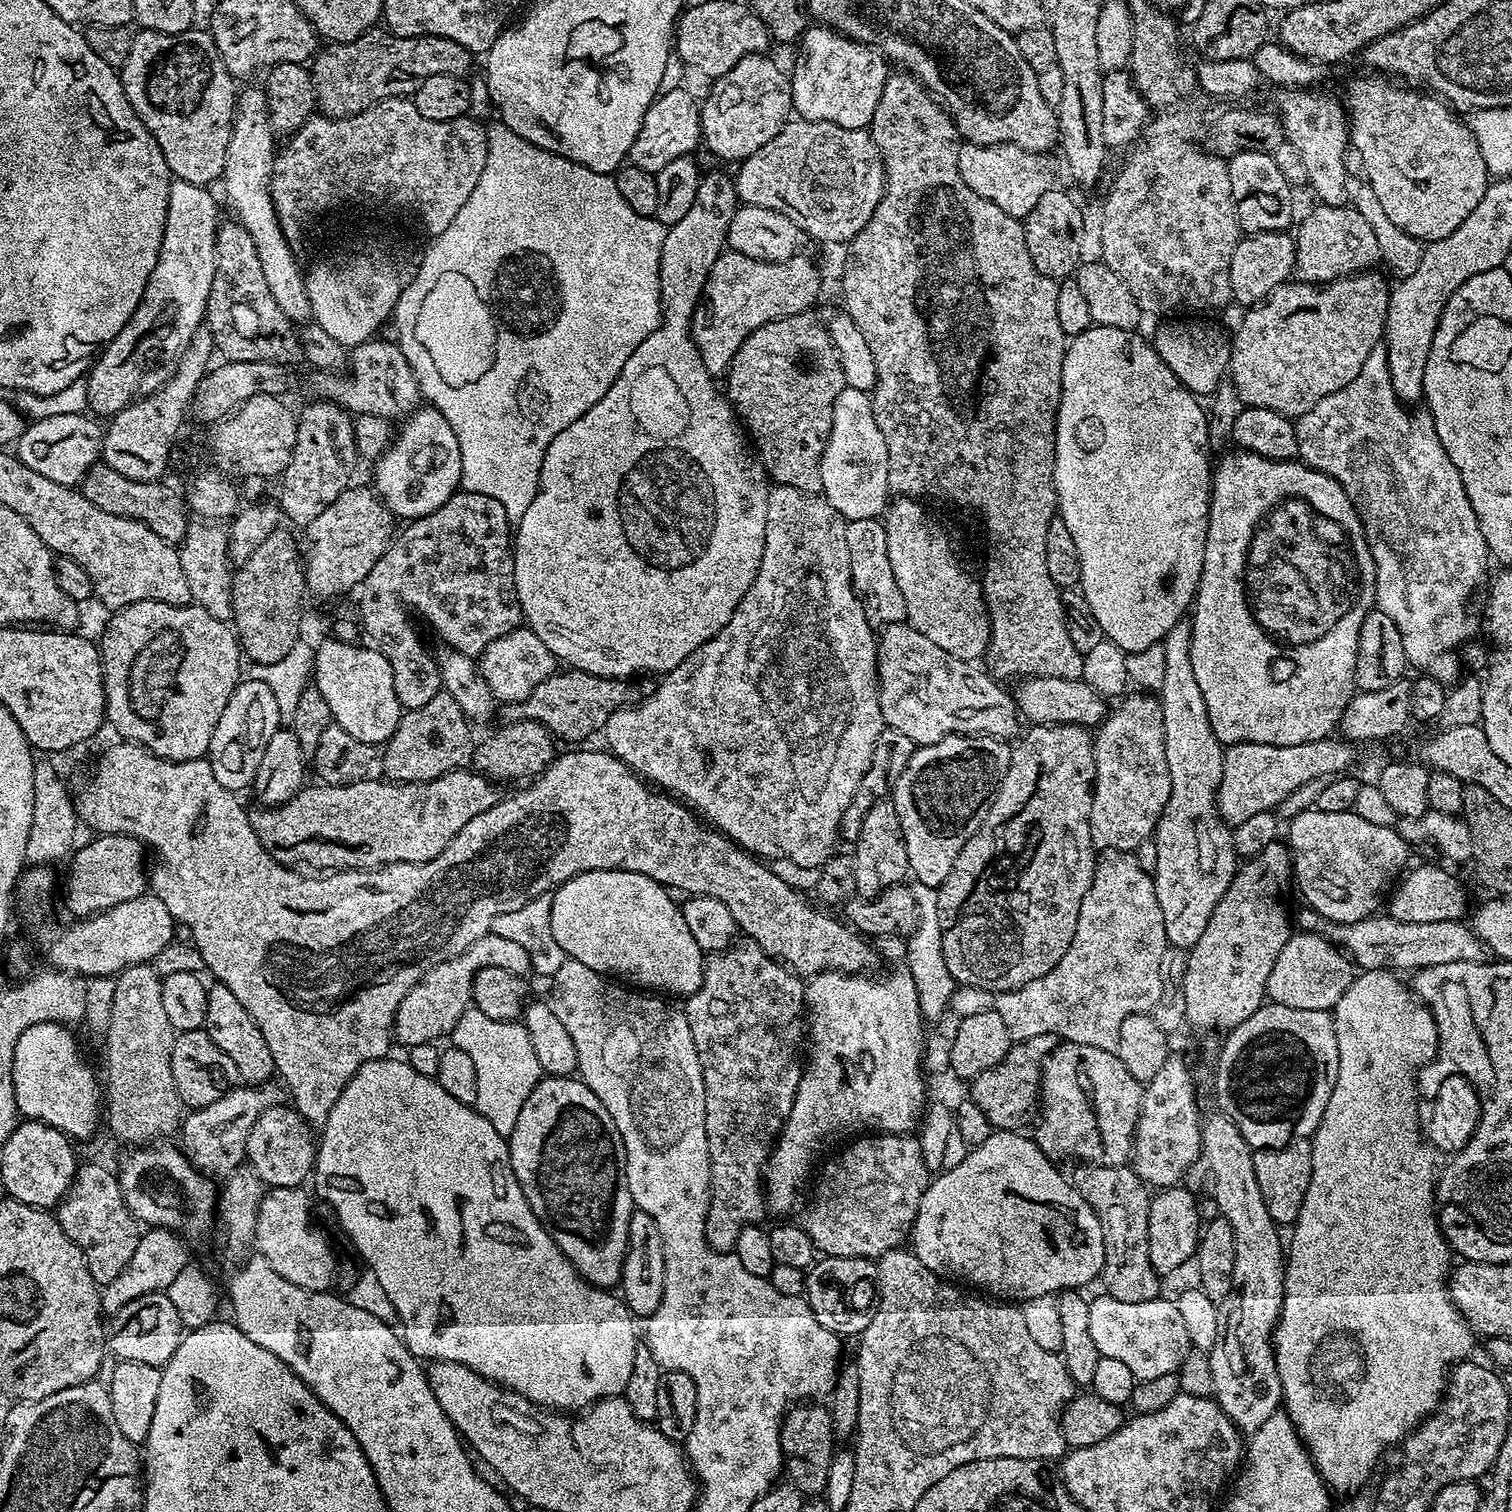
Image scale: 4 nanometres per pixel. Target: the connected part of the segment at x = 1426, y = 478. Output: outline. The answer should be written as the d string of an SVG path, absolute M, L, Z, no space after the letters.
M1378 343L1374 346L1374 350L1370 350L1366 362L1362 362L1362 370L1358 370L1358 378L1354 378L1354 382L1346 382L1346 386L1342 386L1342 390L1334 390L1334 394L1322 398L1322 402L1315 404L1309 412L1302 414L1295 421L1296 433L1298 434L1298 457L1314 470L1325 472L1327 476L1338 481L1356 507L1376 567L1375 607L1383 610L1392 619L1394 626L1398 626L1398 634L1402 634L1402 650L1406 650L1409 665L1413 669L1416 667L1417 673L1433 676L1440 684L1452 686L1462 676L1460 656L1452 651L1462 647L1479 628L1480 630L1482 628L1481 617L1479 615L1476 617L1472 613L1471 600L1472 595L1476 592L1476 587L1483 582L1484 575L1488 572L1490 553L1486 546L1486 538L1482 538L1482 526L1478 526L1474 506L1470 506L1470 498L1466 498L1466 486L1462 486L1462 474L1458 474L1458 466L1454 466L1454 462L1450 462L1450 454L1446 454L1446 450L1438 438L1438 430L1434 430L1434 418L1427 410L1412 411L1416 410L1409 410L1394 394L1394 386L1390 382L1390 368L1386 362L1386 350L1383 343Z

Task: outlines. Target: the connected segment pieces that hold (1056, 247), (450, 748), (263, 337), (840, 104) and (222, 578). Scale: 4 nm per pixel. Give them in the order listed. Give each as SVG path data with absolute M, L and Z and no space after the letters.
M1054 186L1042 198L1038 198L1038 206L1023 217L1026 246L1030 250L1030 258L1042 270L1042 274L1052 276L1057 282L1071 277L1082 263L1080 251L1084 248L1084 216L1080 208L1059 187Z
M441 690L426 702L426 706L409 708L401 715L394 734L382 748L383 775L393 782L426 782L453 772L455 768L468 768L474 747L471 727L462 706L458 706L448 692Z
M236 220L223 221L217 227L214 279L207 300L205 323L211 331L213 347L219 355L222 354L223 361L268 361L285 368L305 363L299 333L267 285L253 238Z
M827 26L805 27L798 47L800 47L800 57L797 58L792 72L790 68L792 107L795 115L802 120L834 122L843 128L867 129L874 118L874 110L878 110L878 98L882 98L884 84L890 75L889 61L875 48L859 44L848 36L841 36L839 32L833 32Z
M203 518L191 521L178 545L182 574L186 574L186 586L190 586L192 603L205 608L214 618L225 622L232 619L232 577L234 565L228 558L228 529L223 523L209 522Z

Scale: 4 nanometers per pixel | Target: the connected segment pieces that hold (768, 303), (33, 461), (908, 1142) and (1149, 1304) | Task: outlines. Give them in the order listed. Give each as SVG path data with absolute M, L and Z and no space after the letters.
M731 250L721 252L708 275L698 310L692 315L690 329L700 361L714 378L727 373L738 346L755 328L771 320L809 311L820 292L820 272L805 254L788 260L755 260Z
M84 412L54 414L54 418L31 421L14 445L15 455L26 466L30 466L30 470L50 478L50 482L79 485L84 475L102 456L102 428L95 422L97 423L91 415Z
M864 1134L859 1138L853 1139L849 1148L844 1148L837 1154L833 1160L825 1159L822 1167L819 1169L820 1181L816 1184L816 1197L809 1202L804 1208L804 1220L802 1219L802 1227L806 1230L806 1234L810 1234L810 1238L814 1242L817 1253L824 1256L867 1256L869 1258L879 1258L882 1254L886 1254L890 1250L901 1247L909 1239L912 1231L912 1223L918 1214L918 1206L922 1202L922 1194L927 1190L930 1183L930 1169L926 1166L924 1155L922 1154L922 1146L919 1139L912 1134Z
M1100 1294L1097 1300L1093 1299L1090 1303L1090 1334L1094 1338L1094 1346L1098 1346L1101 1356L1106 1358L1114 1358L1118 1362L1122 1362L1130 1370L1130 1374L1136 1376L1137 1381L1149 1380L1150 1378L1158 1378L1162 1374L1170 1374L1171 1372L1179 1373L1183 1360L1187 1358L1192 1343L1190 1342L1190 1334L1186 1334L1186 1325L1182 1318L1182 1313L1179 1312L1175 1299L1157 1298L1155 1300L1147 1300L1146 1302L1122 1302L1118 1298L1107 1294Z

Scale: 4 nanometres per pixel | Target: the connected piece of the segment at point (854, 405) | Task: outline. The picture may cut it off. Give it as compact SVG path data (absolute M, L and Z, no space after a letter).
M847 386L834 398L832 425L828 439L824 441L824 453L820 459L820 492L825 500L842 514L845 520L883 517L889 503L888 451L886 438L874 422L871 395Z

